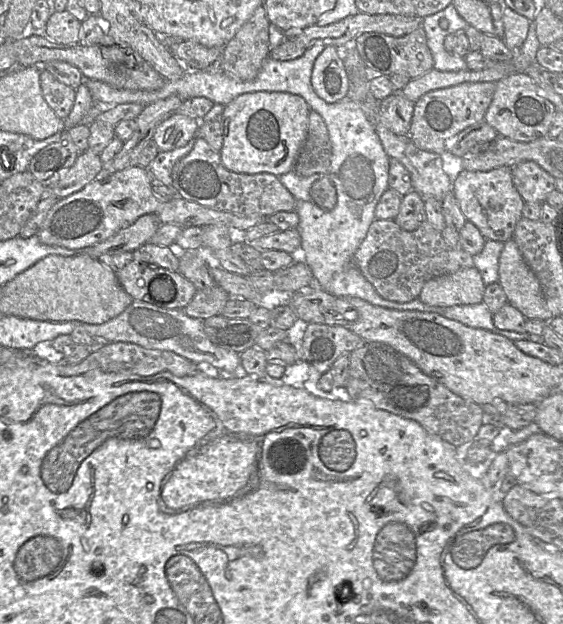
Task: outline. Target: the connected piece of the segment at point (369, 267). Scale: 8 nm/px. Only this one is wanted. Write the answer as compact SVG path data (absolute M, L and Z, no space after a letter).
M373 220L353 259L382 298L400 303L418 298L424 284L434 277L474 267L470 254L451 248L441 232L427 221L413 231L406 231L394 220Z

